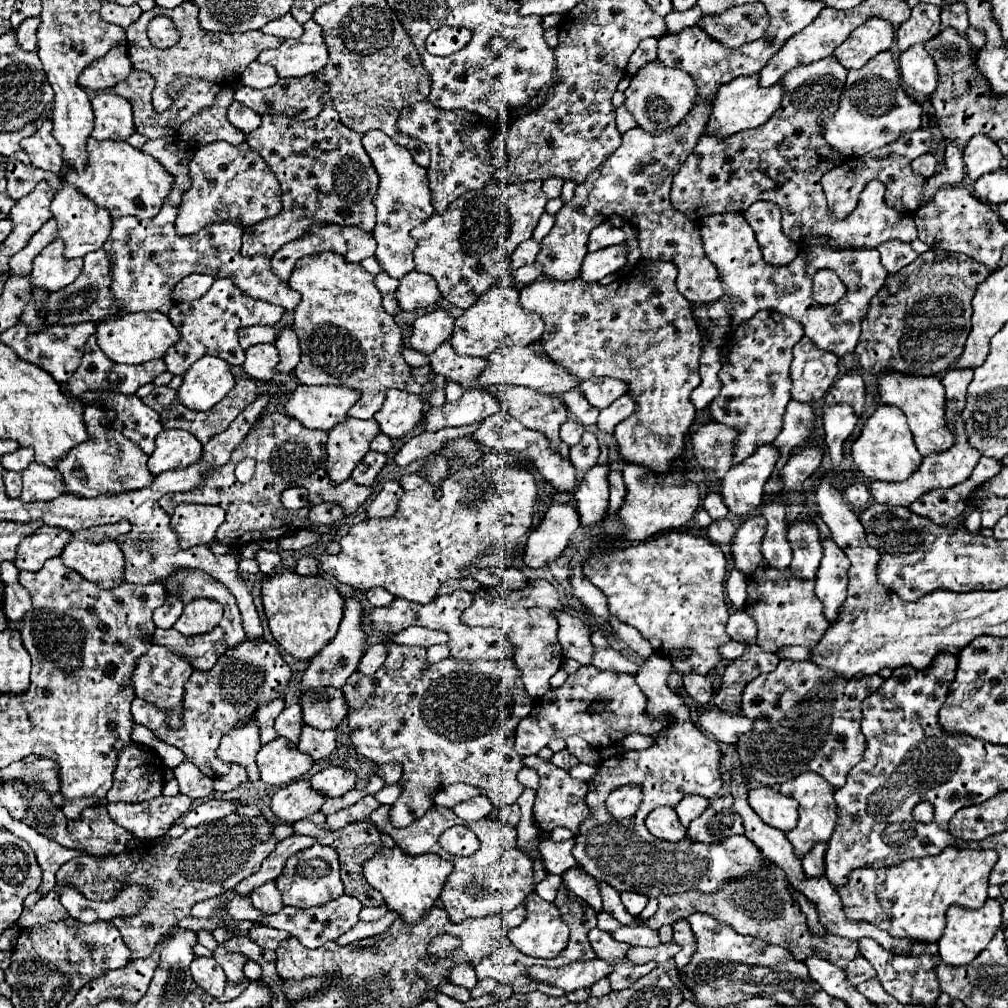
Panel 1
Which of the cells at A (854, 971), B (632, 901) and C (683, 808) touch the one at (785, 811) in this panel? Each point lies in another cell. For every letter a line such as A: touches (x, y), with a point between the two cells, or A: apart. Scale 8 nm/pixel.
A: apart
B: apart
C: apart

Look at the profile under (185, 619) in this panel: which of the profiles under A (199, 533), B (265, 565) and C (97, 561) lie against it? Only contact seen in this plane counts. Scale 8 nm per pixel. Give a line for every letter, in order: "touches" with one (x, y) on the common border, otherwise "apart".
A: apart
B: apart
C: apart

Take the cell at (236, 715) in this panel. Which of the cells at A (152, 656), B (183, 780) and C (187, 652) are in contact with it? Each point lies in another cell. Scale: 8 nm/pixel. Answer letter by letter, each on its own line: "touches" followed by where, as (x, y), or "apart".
A: touches (164, 711)
B: touches (199, 769)
C: touches (213, 667)

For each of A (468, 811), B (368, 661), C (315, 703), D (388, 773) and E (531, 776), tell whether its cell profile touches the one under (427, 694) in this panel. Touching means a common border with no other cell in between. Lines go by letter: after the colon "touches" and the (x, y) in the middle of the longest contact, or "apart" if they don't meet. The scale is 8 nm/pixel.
A: touches (489, 800)
B: touches (381, 665)
C: touches (346, 701)
D: touches (396, 763)
E: touches (519, 780)

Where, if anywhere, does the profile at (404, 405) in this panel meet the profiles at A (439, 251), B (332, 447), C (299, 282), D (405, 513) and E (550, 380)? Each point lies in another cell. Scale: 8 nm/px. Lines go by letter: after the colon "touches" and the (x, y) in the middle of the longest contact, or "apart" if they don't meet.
A: apart
B: touches (377, 423)
C: touches (395, 388)
D: apart
E: apart

